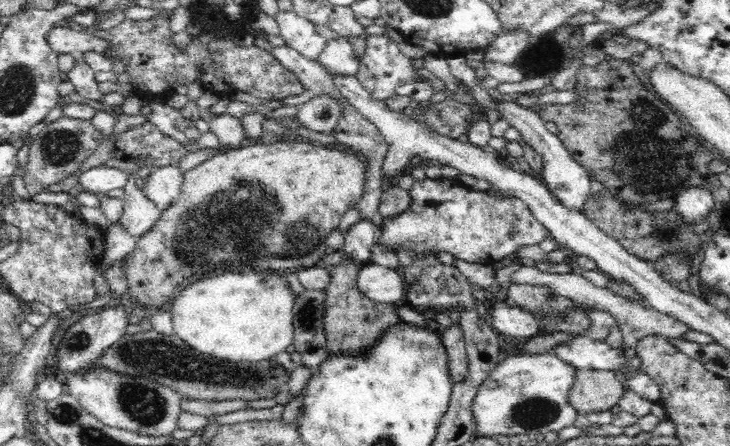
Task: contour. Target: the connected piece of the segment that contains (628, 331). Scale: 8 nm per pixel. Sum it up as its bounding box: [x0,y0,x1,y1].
[508,265,692,350]

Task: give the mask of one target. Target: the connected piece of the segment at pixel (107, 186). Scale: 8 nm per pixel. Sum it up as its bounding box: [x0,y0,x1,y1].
[78,165,132,195]

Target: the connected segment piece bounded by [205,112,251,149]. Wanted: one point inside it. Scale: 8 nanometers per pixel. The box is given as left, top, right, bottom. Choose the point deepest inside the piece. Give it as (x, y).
(229, 129)

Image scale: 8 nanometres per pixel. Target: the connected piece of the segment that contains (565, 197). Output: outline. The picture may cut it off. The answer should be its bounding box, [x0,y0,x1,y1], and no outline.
[493,99,592,211]

